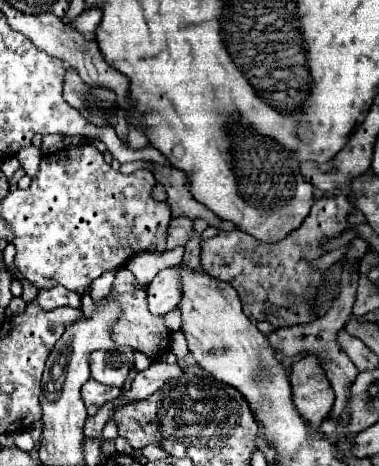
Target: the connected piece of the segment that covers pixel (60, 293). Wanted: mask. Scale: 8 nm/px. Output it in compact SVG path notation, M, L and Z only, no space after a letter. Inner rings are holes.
M55 286L51 290L39 290L35 296L35 304L39 304L43 310L53 310L61 306L81 308L81 296L67 290L65 286Z

